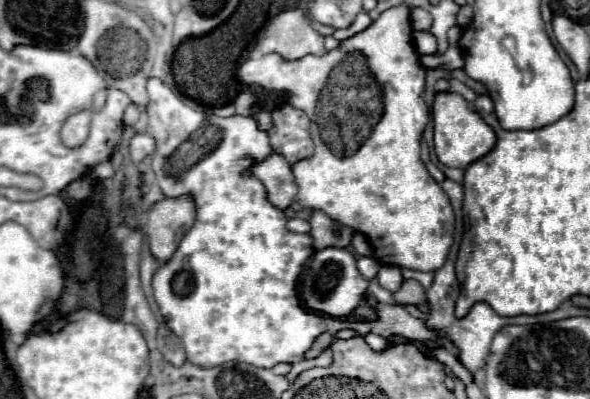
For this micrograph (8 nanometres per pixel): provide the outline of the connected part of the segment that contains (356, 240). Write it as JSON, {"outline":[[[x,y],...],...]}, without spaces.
{"outline":[[[355,233],[351,247],[353,247],[353,249],[355,249],[355,253],[357,253],[357,255],[361,255],[361,257],[373,257],[373,249],[371,249],[369,241],[367,241],[361,233]]]}

